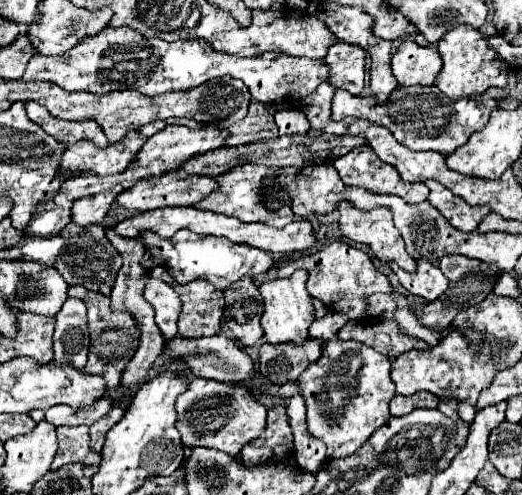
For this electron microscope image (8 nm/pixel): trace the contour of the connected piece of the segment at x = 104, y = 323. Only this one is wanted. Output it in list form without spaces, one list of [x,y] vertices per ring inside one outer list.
[[[72,286],[68,288],[68,296],[80,298],[88,306],[88,330],[90,330],[90,354],[88,354],[88,364],[86,364],[86,374],[100,374],[108,390],[118,388],[122,370],[126,368],[126,362],[134,356],[134,350],[138,350],[140,334],[138,334],[138,324],[130,314],[120,312],[120,310],[110,310],[110,298],[96,294],[92,290],[86,290],[84,286]]]

